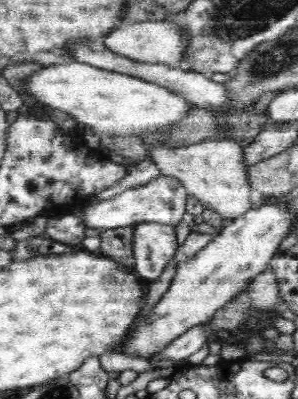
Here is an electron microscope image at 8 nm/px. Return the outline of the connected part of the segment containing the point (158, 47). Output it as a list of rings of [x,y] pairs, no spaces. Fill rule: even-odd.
[[[145,21],[143,24],[131,24],[127,26],[125,22],[119,26],[119,30],[111,32],[105,38],[105,46],[123,56],[128,56],[133,60],[148,62],[149,64],[164,64],[181,70],[190,70],[186,62],[182,62],[182,55],[186,40],[182,40],[178,26],[167,24],[163,21]]]

